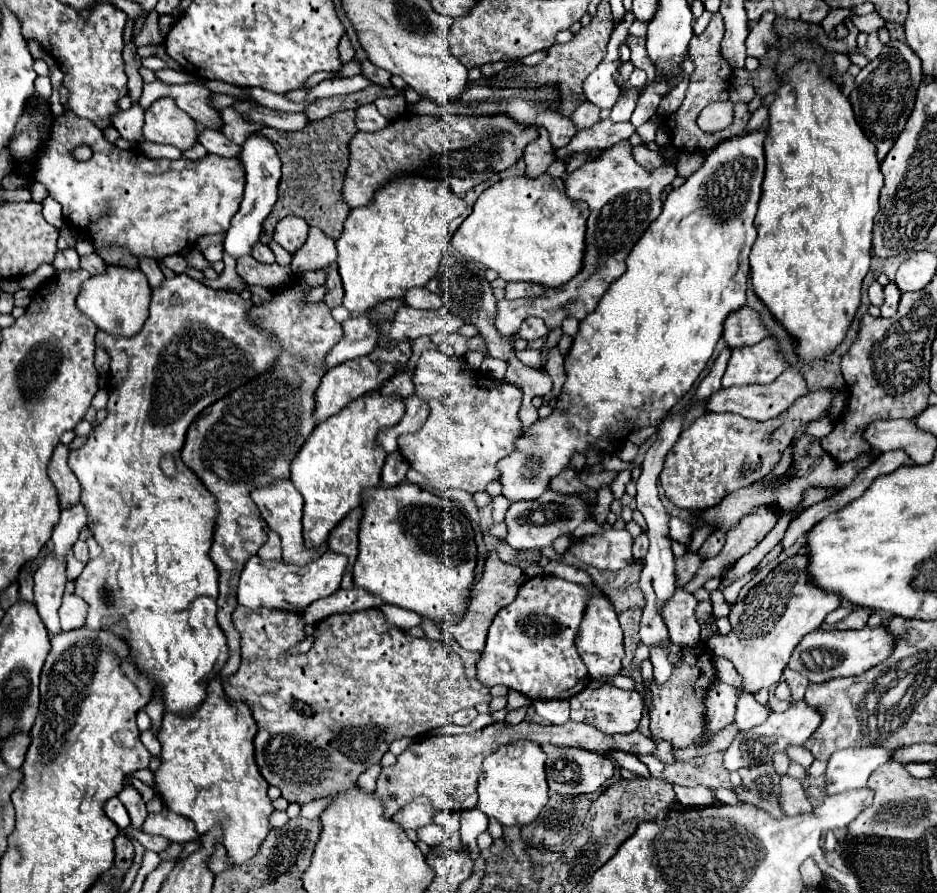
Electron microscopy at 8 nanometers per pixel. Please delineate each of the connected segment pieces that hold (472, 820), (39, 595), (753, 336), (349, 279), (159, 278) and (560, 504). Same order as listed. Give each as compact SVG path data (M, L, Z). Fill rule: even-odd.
M479 808L461 812L461 842L463 842L463 850L467 850L467 854L473 860L477 860L481 854L477 846L477 836L487 830L487 820L489 818Z
M47 554L39 570L35 572L35 608L49 632L49 636L55 636L61 632L59 626L59 606L61 596L65 588L65 564L63 560L55 560L53 554Z
M743 306L727 316L723 322L723 340L729 344L729 348L749 346L763 340L769 332L759 322L759 316L755 310Z
M421 176L391 180L375 194L373 204L353 208L337 240L337 266L345 288L343 306L353 316L361 316L385 300L401 300L407 290L425 286L452 244L449 224L463 210L463 198L455 196L449 184Z
M147 257L139 258L138 260L139 268L146 274L151 288L158 287L164 280L165 276L160 267L157 266L157 261Z
M545 490L543 496L535 498L535 502L513 502L507 510L505 522L509 528L507 542L517 550L533 550L551 546L551 542L561 536L573 532L585 520L595 520L597 502L581 496L581 494L555 494L555 490Z

